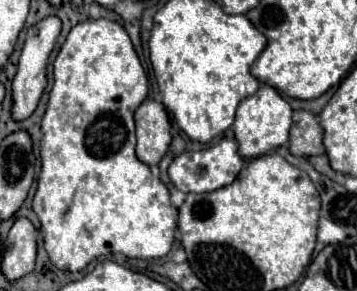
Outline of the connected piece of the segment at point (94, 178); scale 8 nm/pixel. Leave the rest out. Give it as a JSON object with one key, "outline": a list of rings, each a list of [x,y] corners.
{"outline":[[[97,18],[97,20],[85,20],[79,22],[69,34],[67,40],[63,42],[63,46],[59,48],[59,54],[55,58],[53,64],[53,76],[55,76],[55,84],[49,92],[49,104],[41,122],[41,132],[43,132],[43,140],[41,140],[41,174],[39,174],[39,182],[37,182],[37,192],[33,196],[33,210],[37,212],[39,220],[41,220],[41,230],[45,236],[45,250],[49,254],[49,260],[67,272],[79,272],[83,268],[89,266],[89,262],[93,262],[99,256],[107,256],[107,252],[111,254],[123,254],[129,258],[141,258],[141,260],[149,260],[149,258],[163,258],[167,256],[167,252],[173,246],[175,240],[175,230],[177,230],[177,208],[171,206],[171,194],[169,188],[151,174],[149,166],[139,162],[135,156],[135,122],[133,122],[133,112],[137,110],[137,106],[145,100],[147,90],[149,90],[149,82],[145,76],[145,70],[139,62],[137,52],[133,50],[131,38],[125,32],[123,26],[119,26],[113,20],[105,20],[105,18]]]}

